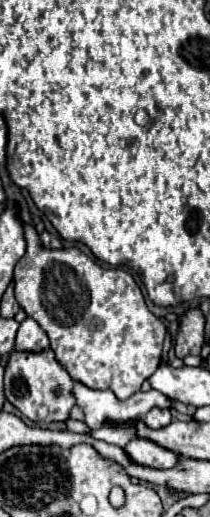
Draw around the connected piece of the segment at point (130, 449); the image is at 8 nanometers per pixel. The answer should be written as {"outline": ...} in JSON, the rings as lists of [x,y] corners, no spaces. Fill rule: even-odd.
{"outline":[[[131,439],[125,445],[125,453],[129,459],[141,467],[153,467],[153,469],[171,469],[177,467],[179,455],[173,451],[167,451],[159,445],[155,445],[149,439]]]}

